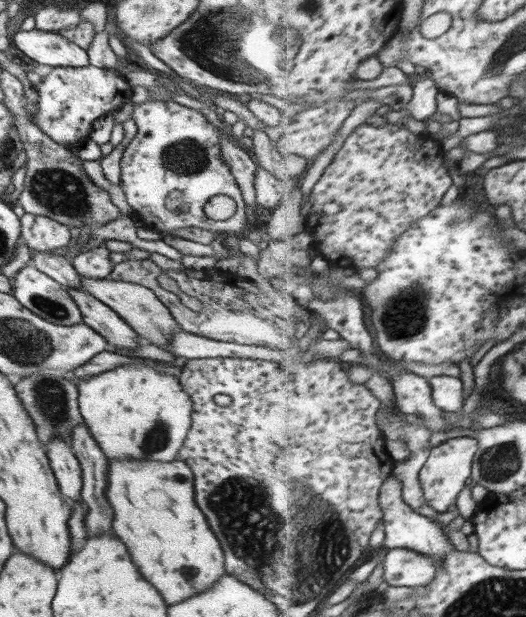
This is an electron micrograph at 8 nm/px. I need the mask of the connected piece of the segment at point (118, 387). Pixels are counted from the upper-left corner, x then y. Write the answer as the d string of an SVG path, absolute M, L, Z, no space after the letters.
M179 356L169 362L152 360L122 365L86 380L74 380L79 414L106 459L150 459L166 463L178 455L190 429L192 403L180 387L178 377L156 371L156 362L182 366L184 361L186 358Z

